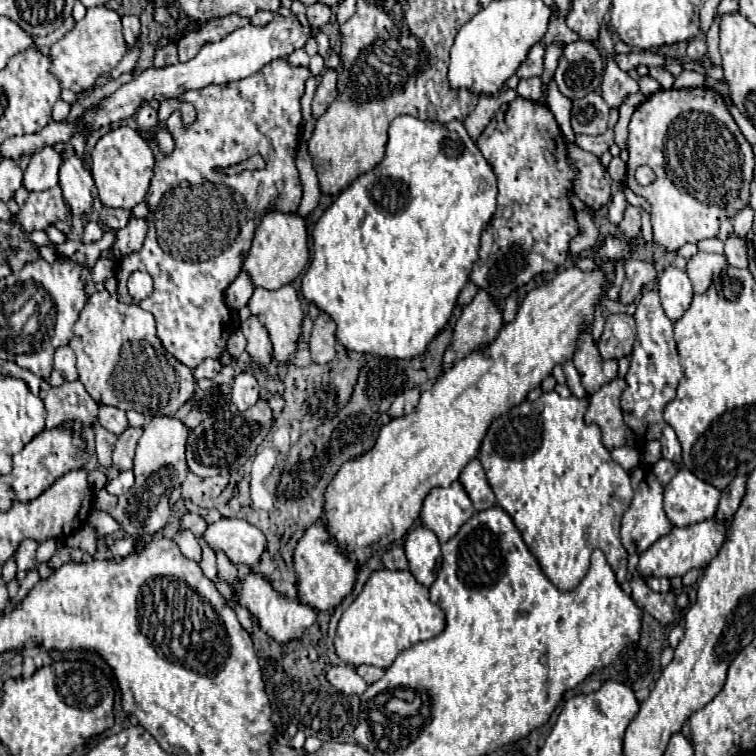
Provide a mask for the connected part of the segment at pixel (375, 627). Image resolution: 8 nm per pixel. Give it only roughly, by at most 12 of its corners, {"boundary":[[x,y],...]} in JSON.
{"boundary":[[409,571],[371,573],[337,627],[343,663],[387,669],[445,613]]}

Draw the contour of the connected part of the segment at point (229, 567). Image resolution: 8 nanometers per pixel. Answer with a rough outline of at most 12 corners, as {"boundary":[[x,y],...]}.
{"boundary":[[217,553],[217,571],[231,589],[237,581],[237,567]]}

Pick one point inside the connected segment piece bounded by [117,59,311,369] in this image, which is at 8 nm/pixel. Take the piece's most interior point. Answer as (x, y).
(195, 247)

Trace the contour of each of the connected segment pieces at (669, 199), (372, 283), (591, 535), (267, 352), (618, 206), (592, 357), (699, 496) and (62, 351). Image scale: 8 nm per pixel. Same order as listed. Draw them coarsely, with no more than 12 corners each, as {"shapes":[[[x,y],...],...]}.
{"shapes":[[[707,87],[649,95],[629,171],[655,243],[717,237],[755,157]],[[399,115],[301,293],[357,353],[449,321],[497,207],[461,121]],[[555,391],[495,419],[479,461],[541,571],[593,549],[631,582],[629,475]],[[255,315],[241,323],[247,351],[267,369],[273,347],[263,323]],[[622,188],[613,196],[608,220],[619,224],[623,219],[627,201]],[[589,331],[573,363],[593,395],[617,377],[617,361],[601,359]],[[679,469],[665,487],[675,527],[715,515],[717,487]],[[69,345],[55,351],[55,371],[75,381],[75,353]]]}

